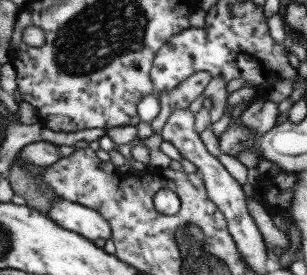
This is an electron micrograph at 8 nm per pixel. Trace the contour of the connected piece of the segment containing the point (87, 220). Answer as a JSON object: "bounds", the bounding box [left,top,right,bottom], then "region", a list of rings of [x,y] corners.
{"bounds":[48,198,111,241],"region":[[[63,198],[51,202],[48,215],[57,225],[79,233],[91,241],[110,239],[111,229],[107,219],[98,211]]]}

